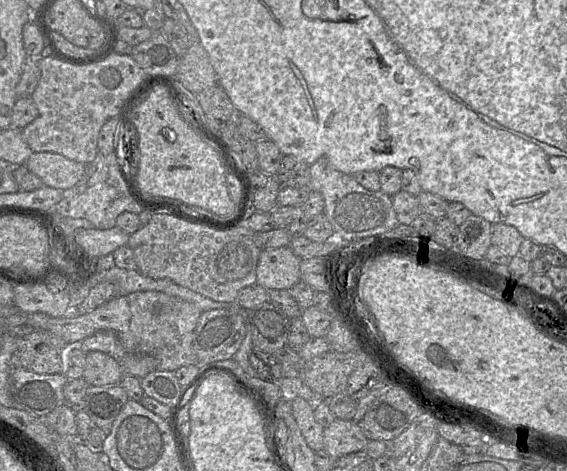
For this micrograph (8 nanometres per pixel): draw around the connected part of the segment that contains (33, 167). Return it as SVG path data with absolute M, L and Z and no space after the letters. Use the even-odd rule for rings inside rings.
M32 152L24 164L30 172L38 176L43 185L66 190L74 186L85 172L85 164L54 152Z

